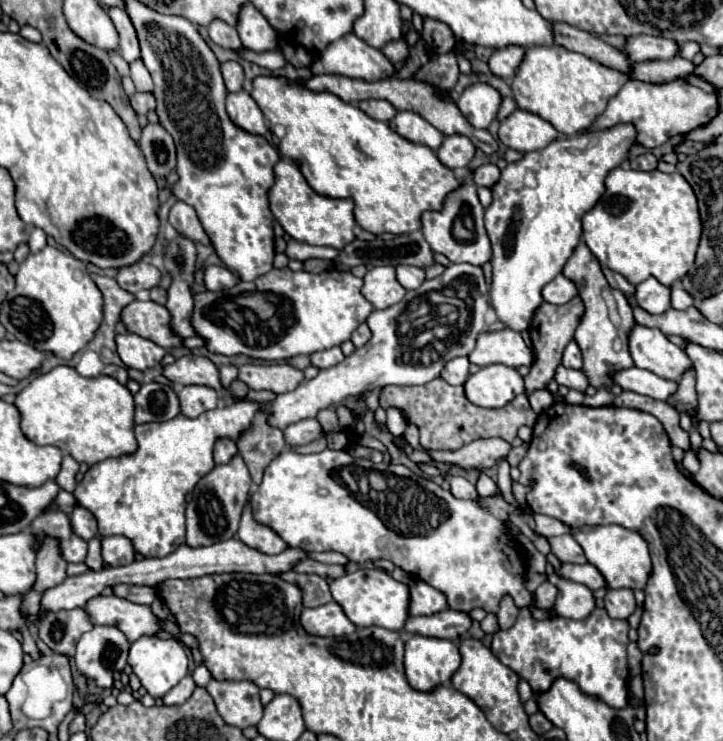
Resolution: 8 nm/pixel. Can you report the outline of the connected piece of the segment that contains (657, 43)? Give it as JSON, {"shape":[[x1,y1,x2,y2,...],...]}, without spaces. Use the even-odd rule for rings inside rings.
{"shape":[[634,35,626,39,622,53,628,55,630,61,666,61,676,57,678,43,668,41,666,37,652,37,652,35]]}

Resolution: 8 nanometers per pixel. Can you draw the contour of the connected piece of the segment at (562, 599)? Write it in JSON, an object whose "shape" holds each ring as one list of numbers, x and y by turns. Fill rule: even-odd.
{"shape":[[556,573,550,575,548,581,558,587,558,599,556,599,554,611,560,617,588,619,592,615,596,605,594,605,594,595,592,595,592,591,586,585,562,579]]}

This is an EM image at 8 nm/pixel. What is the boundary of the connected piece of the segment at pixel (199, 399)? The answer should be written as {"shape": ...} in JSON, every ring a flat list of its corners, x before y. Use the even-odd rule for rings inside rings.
{"shape":[[188,385,180,389,178,397,180,397,180,411,184,417,198,417,210,409,216,409,218,405,218,395,212,387]]}

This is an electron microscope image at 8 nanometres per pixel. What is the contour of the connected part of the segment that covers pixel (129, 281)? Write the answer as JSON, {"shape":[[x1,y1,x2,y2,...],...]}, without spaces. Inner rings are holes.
{"shape":[[138,261,136,265,130,265,128,269,120,269,118,271,118,285,128,291,128,293,138,293,140,289,152,289,160,283,162,273,144,261]]}

